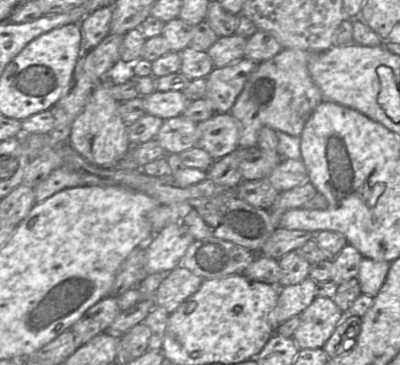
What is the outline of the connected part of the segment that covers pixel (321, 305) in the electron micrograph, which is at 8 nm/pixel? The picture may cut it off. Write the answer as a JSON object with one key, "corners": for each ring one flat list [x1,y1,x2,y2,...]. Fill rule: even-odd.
{"corners":[[317,296,299,314,300,323,294,331,292,338,299,349,322,348,344,316,345,313,338,307,333,298]]}

